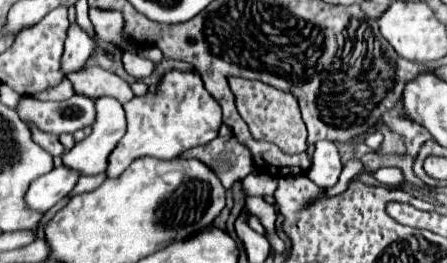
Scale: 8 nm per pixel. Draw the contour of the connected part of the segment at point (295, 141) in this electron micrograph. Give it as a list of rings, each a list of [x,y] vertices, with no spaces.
[[[229,77],[229,87],[235,95],[239,115],[249,125],[249,131],[255,139],[271,141],[287,155],[307,151],[307,127],[303,123],[299,103],[291,93],[265,85],[261,81],[249,81],[241,77]]]

